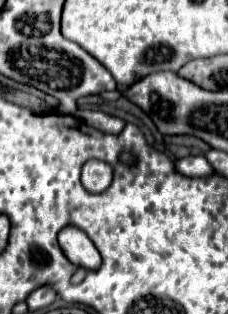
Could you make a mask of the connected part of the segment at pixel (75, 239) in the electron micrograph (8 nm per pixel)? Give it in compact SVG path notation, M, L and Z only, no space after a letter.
M68 224L60 230L58 244L60 244L62 252L68 256L68 260L74 262L76 266L96 270L102 262L100 252L92 244L92 240L80 228L76 228L72 224Z

